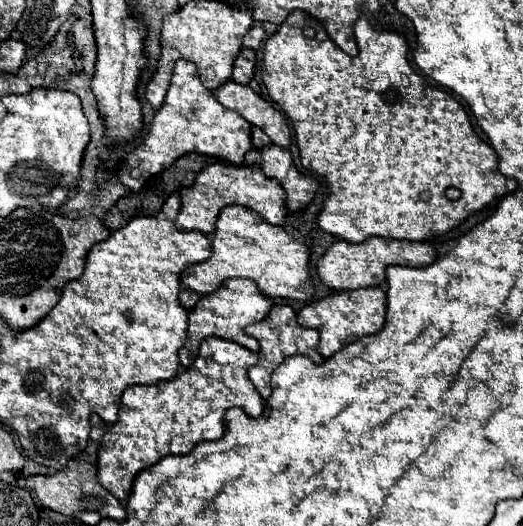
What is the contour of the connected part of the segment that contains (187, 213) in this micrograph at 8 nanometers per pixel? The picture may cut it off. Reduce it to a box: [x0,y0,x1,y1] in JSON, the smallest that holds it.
[175,162,285,234]

